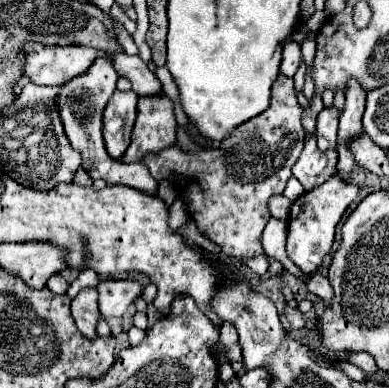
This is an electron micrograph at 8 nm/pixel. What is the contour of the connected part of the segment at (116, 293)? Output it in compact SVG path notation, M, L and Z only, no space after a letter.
M101 281L97 285L99 311L105 319L123 317L127 307L141 295L141 285L137 281Z

